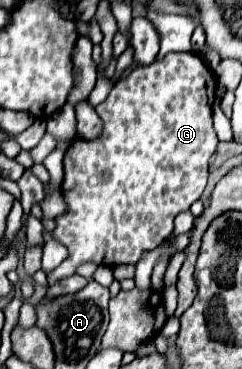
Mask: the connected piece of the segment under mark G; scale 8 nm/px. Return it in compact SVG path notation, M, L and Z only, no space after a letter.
M168 53L162 61L136 67L124 81L118 81L108 99L96 105L102 119L102 133L94 139L76 137L64 153L62 197L66 213L58 215L52 239L68 249L68 257L48 275L48 283L66 279L82 263L134 265L142 251L154 249L170 237L174 217L188 211L200 199L208 181L208 163L216 151L218 137L212 127L212 103L216 99L216 77L196 53Z

